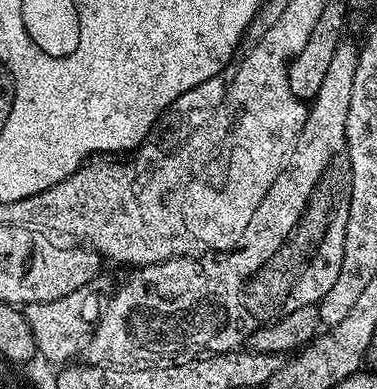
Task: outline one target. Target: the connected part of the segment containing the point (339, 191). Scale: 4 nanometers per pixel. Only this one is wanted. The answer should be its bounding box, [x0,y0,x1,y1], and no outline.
[88,42,359,366]

